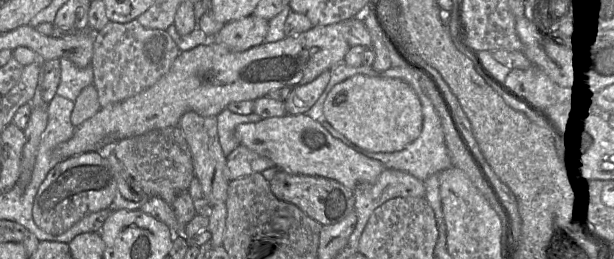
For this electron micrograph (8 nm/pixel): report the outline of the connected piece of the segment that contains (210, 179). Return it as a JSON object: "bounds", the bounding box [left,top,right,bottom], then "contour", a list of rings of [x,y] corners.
{"bounds":[178,112,229,206],"contour":[[[187,112],[180,118],[178,127],[189,145],[194,175],[201,184],[208,204],[212,206],[225,202],[229,188],[227,156],[219,141],[217,117],[203,117],[196,112]]]}

